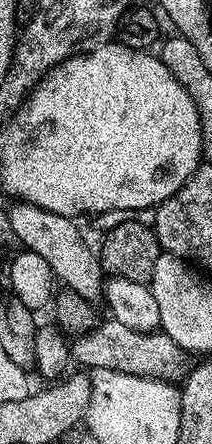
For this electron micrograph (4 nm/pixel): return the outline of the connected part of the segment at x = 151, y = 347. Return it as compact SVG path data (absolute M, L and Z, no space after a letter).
M106 320L72 343L71 358L74 363L78 362L81 365L78 367L86 371L107 368L111 372L123 372L127 376L153 378L156 382L173 384L178 381L177 377L178 379L182 377L180 358L182 355L169 354L169 350L171 351L171 343L163 332L144 334L135 332L133 328L127 328L125 324Z

